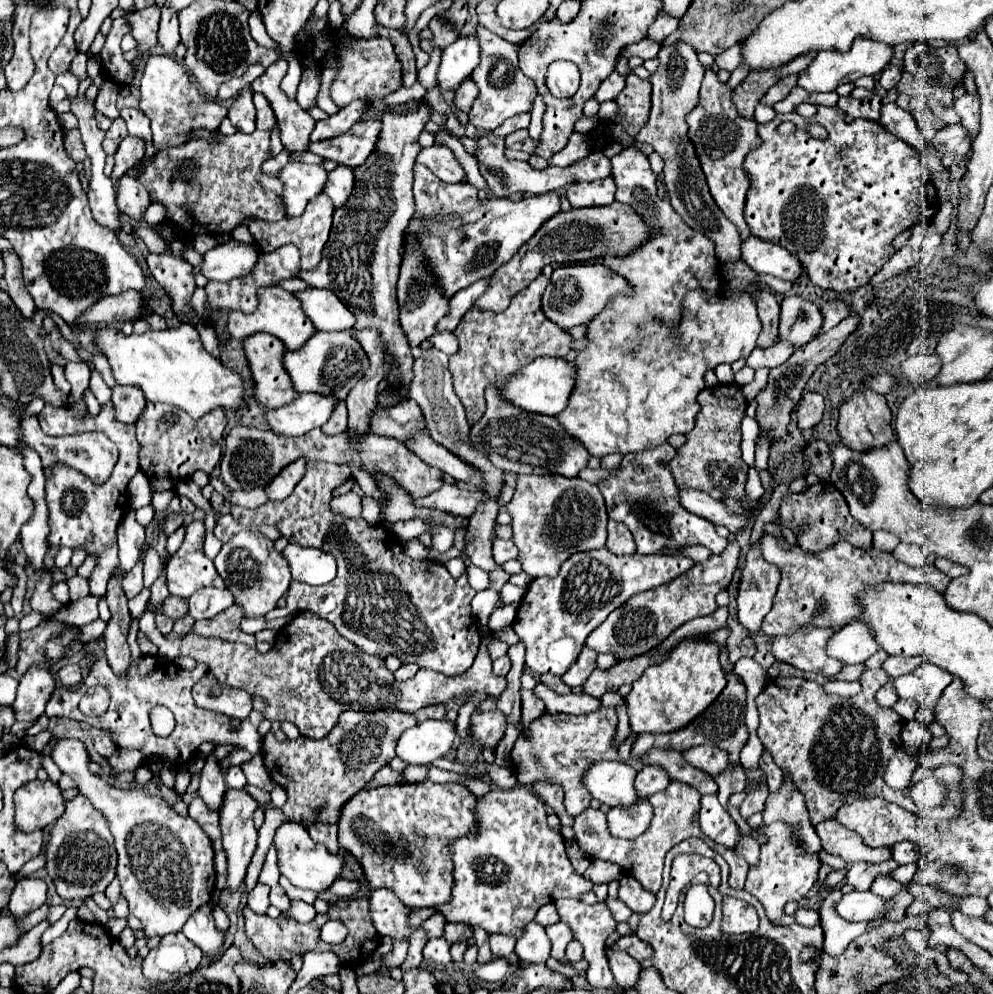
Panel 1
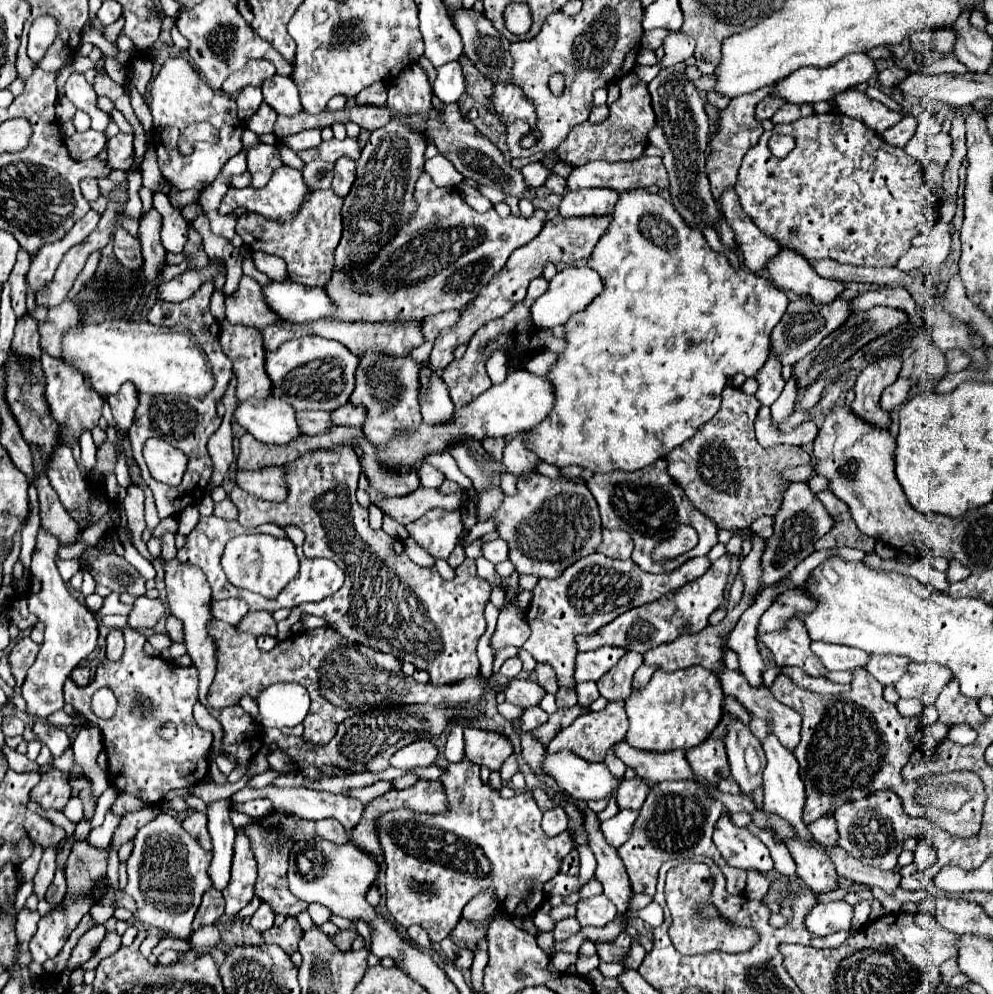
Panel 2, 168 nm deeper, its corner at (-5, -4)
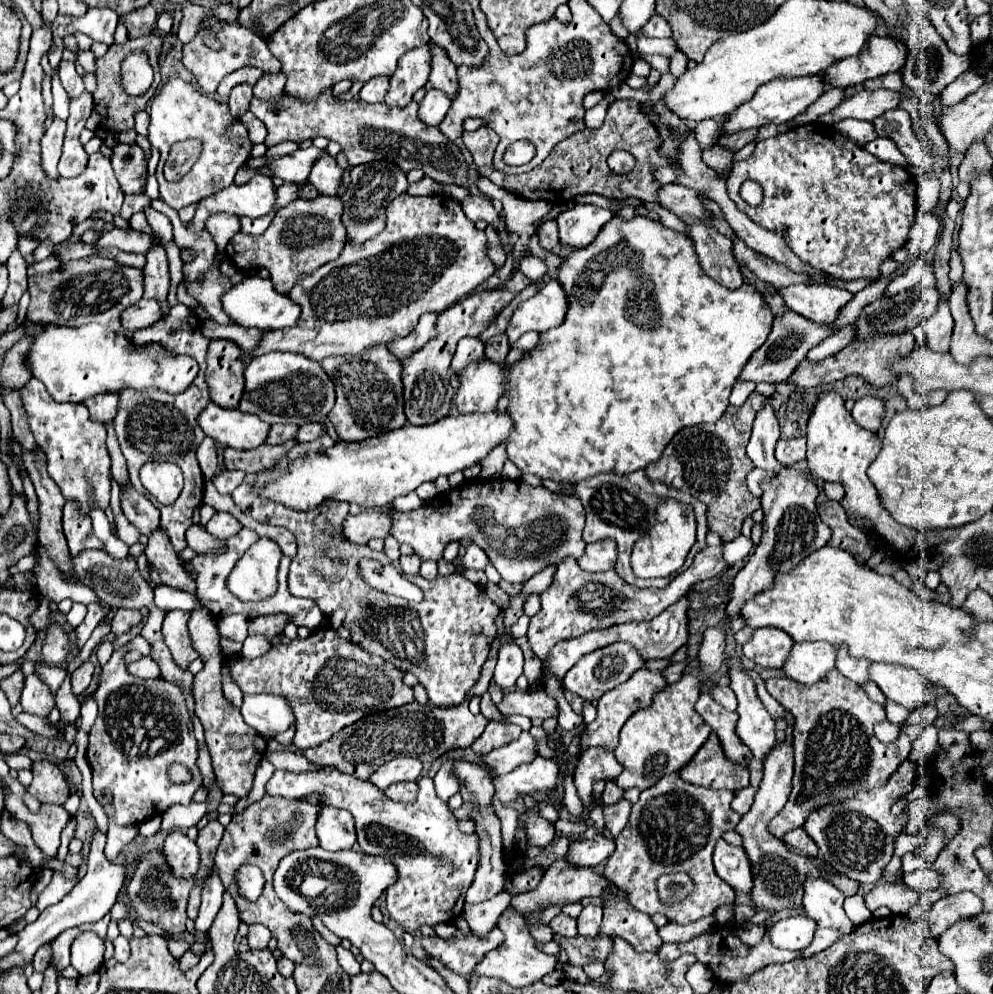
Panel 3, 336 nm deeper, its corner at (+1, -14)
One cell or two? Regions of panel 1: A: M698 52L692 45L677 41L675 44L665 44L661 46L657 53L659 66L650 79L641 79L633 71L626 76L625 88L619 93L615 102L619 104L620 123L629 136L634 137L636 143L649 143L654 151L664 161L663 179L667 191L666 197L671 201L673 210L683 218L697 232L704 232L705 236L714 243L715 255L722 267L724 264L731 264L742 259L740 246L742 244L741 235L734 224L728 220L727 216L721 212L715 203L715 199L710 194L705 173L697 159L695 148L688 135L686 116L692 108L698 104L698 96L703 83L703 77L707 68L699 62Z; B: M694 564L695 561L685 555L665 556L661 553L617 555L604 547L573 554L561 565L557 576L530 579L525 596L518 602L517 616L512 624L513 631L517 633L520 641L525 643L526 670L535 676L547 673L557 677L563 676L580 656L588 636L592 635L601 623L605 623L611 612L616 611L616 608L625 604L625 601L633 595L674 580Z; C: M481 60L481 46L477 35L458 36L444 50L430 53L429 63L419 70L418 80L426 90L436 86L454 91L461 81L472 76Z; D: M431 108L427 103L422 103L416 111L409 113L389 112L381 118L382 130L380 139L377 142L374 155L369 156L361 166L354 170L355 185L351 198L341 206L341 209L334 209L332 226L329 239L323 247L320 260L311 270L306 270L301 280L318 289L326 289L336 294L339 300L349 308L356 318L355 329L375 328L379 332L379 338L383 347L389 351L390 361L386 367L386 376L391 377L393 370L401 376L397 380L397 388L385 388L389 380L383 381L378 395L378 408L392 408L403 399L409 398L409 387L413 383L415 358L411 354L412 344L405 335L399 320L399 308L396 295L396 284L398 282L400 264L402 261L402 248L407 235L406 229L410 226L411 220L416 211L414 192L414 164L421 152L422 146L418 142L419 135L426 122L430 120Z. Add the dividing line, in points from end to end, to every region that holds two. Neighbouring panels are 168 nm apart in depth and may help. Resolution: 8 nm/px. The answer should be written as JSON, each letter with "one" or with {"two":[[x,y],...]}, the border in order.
{"A":{"two":[[650,79],[651,106],[649,114],[647,121],[635,137]]},"B":"one","C":{"two":[[442,51],[435,74],[436,85]]},"D":"one"}

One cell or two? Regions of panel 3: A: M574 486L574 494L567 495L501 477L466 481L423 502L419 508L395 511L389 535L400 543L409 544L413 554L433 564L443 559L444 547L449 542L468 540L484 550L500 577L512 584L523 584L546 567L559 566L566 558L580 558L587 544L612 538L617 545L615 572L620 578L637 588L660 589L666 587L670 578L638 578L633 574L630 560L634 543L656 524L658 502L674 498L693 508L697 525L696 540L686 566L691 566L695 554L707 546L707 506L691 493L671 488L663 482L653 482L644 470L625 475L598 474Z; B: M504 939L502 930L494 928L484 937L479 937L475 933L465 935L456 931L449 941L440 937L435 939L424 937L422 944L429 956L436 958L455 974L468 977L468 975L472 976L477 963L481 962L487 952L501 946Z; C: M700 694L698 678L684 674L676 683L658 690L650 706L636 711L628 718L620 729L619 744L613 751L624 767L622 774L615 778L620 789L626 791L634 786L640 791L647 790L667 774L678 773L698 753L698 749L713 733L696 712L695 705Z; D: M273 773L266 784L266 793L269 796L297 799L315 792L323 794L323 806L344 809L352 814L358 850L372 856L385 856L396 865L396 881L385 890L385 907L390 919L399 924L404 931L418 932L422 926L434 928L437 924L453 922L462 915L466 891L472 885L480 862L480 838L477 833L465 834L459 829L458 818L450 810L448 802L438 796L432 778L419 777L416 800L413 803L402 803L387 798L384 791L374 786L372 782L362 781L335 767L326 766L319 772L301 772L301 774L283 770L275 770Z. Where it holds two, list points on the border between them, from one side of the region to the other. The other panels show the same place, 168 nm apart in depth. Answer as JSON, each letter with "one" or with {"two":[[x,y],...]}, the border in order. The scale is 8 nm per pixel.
{"A":{"two":[[574,493],[583,505],[585,519],[582,539],[587,543]]},"B":"one","C":"one","D":"one"}

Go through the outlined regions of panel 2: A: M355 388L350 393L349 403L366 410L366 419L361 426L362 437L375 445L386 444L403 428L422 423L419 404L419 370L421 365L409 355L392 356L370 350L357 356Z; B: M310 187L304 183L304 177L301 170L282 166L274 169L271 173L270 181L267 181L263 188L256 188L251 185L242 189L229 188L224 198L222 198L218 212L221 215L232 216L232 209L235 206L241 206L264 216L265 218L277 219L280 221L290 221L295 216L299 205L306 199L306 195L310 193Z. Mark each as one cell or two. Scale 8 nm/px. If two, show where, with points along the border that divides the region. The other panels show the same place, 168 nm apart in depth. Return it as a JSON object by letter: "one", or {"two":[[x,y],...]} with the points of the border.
{"A":"one","B":"one"}

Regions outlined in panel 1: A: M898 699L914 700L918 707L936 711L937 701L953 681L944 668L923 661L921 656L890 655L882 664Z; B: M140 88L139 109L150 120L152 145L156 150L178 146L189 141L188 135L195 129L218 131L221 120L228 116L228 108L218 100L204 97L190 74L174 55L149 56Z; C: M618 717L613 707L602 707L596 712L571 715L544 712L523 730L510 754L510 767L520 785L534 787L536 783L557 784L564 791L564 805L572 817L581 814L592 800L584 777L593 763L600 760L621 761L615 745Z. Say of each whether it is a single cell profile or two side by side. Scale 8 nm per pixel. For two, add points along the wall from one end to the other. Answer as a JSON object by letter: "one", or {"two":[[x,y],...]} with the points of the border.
{"A":{"two":[[924,661],[911,671],[890,679]]},"B":"one","C":"one"}

